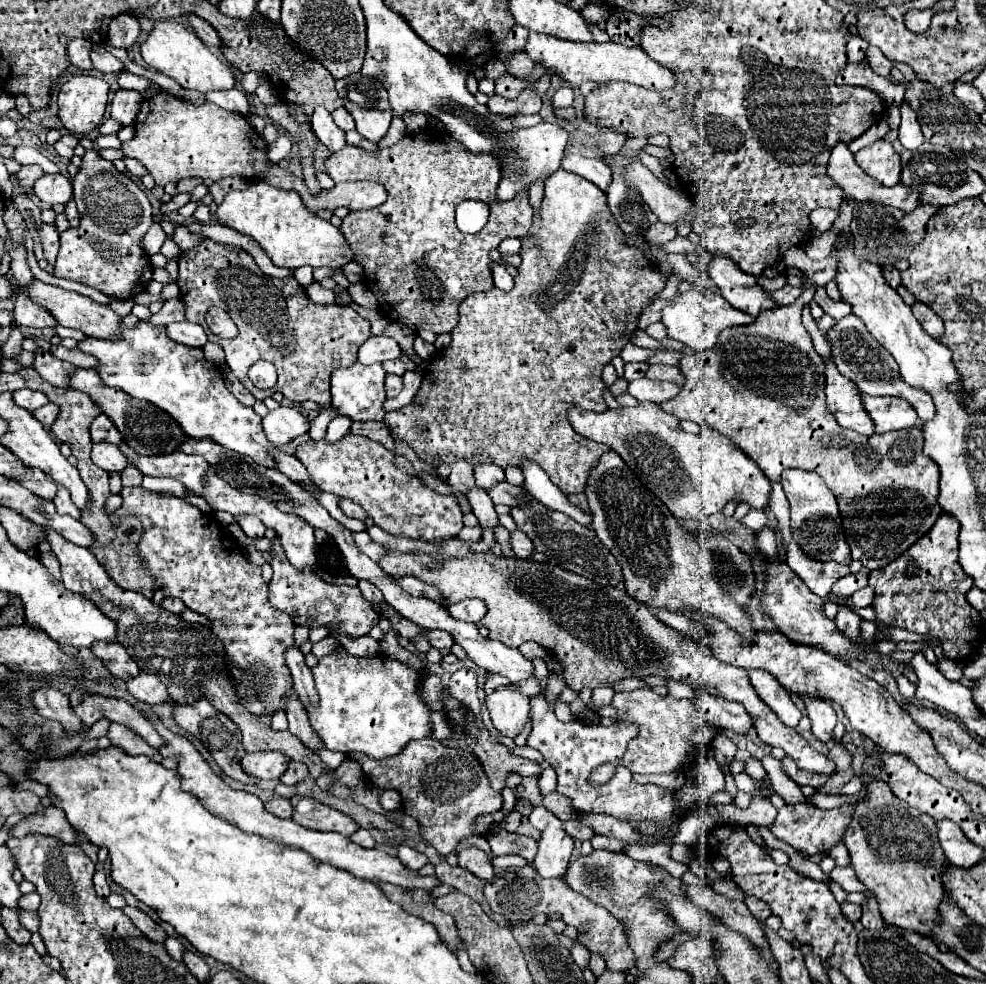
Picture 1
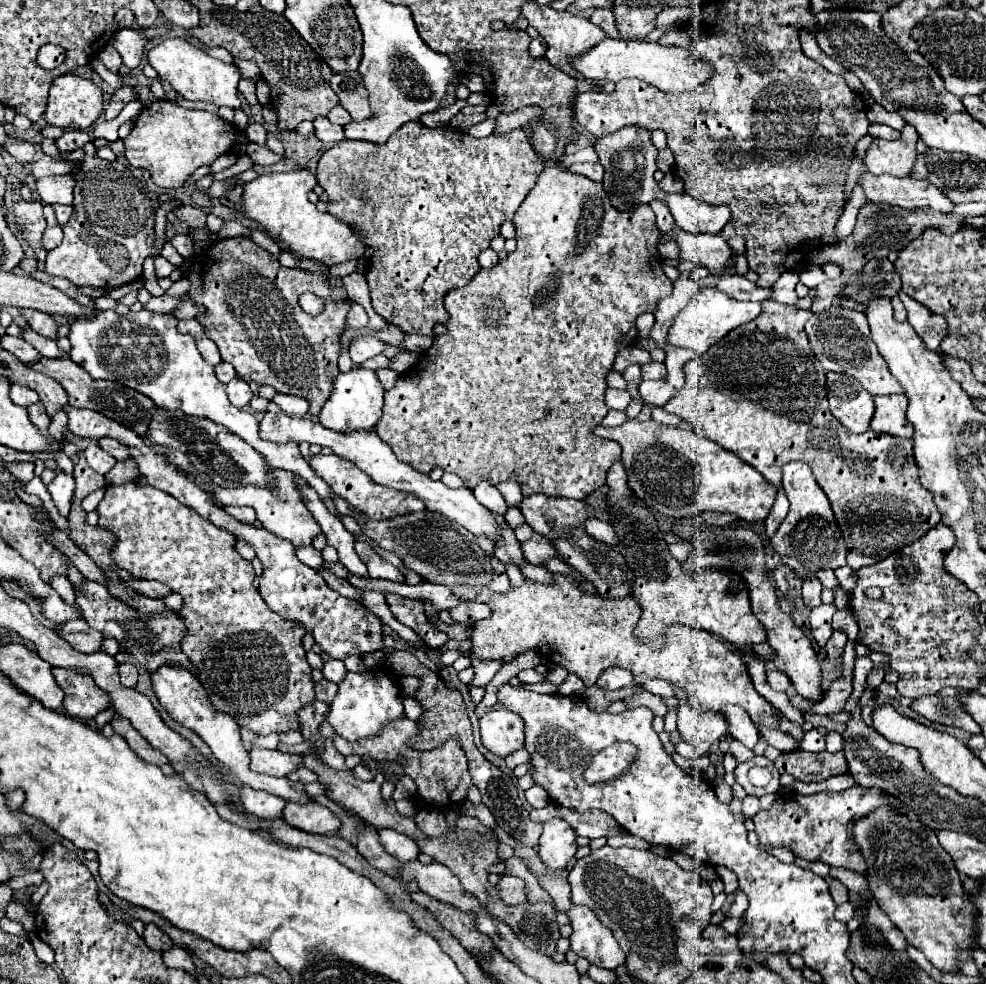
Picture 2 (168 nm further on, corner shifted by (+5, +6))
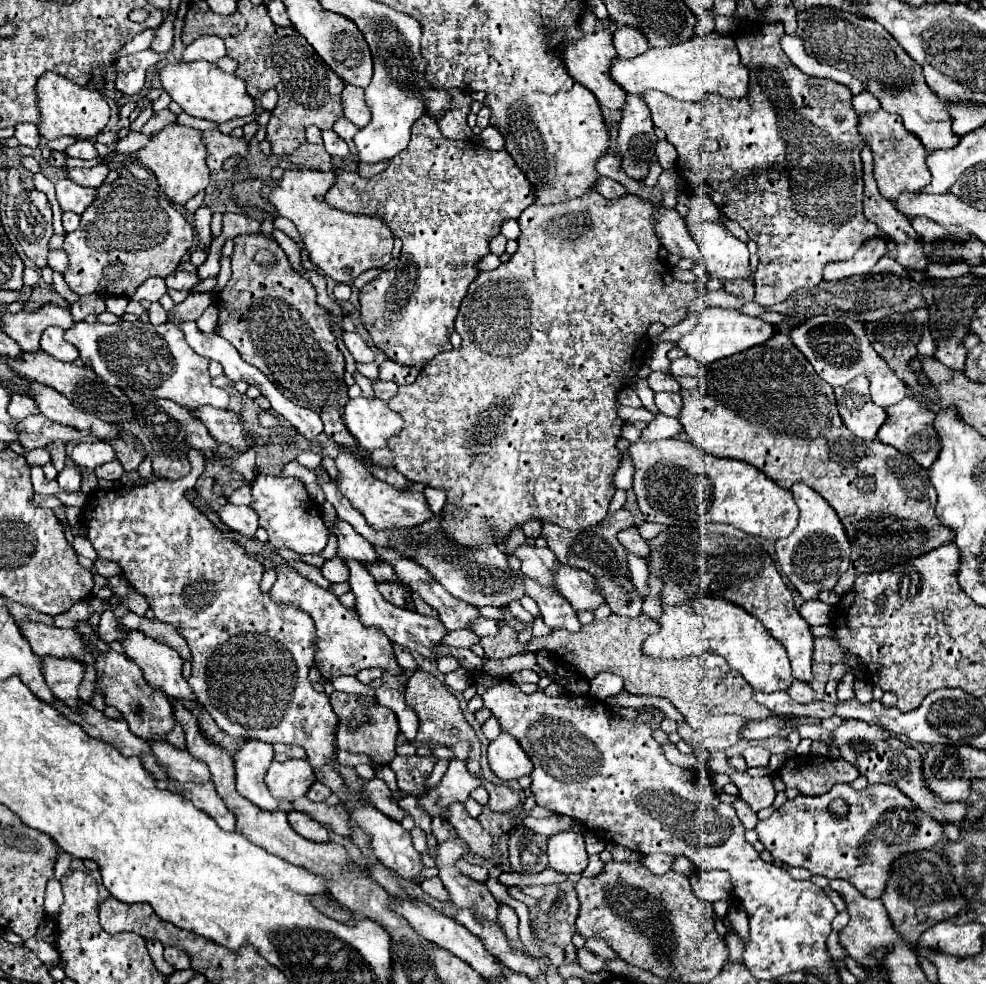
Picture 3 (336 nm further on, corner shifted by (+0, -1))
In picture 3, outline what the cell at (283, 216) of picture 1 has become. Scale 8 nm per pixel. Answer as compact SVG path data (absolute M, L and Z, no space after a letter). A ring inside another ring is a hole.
M287 170L283 174L281 184L269 194L269 202L277 208L277 212L297 226L311 262L325 274L337 282L353 282L359 274L369 268L385 266L393 254L393 234L387 222L379 216L365 216L365 214L349 214L331 208L323 198L325 192L335 184L335 174L319 172L319 170L303 170L293 172Z

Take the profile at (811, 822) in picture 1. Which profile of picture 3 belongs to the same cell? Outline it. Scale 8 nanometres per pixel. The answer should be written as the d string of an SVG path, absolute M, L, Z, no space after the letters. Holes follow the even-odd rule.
M835 784L835 788L823 796L797 796L795 800L787 800L767 820L761 820L755 830L759 842L763 842L775 860L785 866L807 868L811 874L827 876L829 880L847 880L865 898L881 898L895 858L929 850L945 838L937 820L919 810L913 800L889 784L875 784L865 790ZM833 798L843 798L849 804L845 818L835 818L827 810Z

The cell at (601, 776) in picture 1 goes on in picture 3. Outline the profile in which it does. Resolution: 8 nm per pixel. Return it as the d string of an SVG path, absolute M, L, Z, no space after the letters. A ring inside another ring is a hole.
M601 672L599 676L591 678L589 684L591 684L591 696L599 698L599 700L607 700L609 696L615 696L623 690L623 680L615 674L607 674L607 672Z

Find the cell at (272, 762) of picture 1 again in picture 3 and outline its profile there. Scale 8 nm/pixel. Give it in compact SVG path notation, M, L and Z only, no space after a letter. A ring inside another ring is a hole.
M273 760L265 776L265 784L271 788L271 794L287 802L303 798L313 782L317 782L317 778L307 760Z

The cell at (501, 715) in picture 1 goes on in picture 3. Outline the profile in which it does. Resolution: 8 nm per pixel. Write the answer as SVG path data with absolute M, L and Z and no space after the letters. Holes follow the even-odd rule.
M505 732L489 744L489 766L501 780L519 780L533 772L529 756Z

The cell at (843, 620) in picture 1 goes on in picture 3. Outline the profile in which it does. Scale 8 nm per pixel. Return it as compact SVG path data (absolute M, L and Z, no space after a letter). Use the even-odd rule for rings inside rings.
M845 674L845 676L843 676L843 680L841 680L839 686L837 686L837 698L839 698L839 700L853 700L853 698L855 698L853 680L855 680L853 674Z

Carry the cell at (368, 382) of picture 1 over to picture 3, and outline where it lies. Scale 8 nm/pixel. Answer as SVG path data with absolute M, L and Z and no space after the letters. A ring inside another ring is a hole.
M359 396L349 400L343 422L365 450L387 446L387 440L403 430L403 420L379 398L367 400Z

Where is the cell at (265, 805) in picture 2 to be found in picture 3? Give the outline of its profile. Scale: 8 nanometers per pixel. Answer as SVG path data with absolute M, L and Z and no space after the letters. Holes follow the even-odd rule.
M245 740L235 754L237 792L263 810L291 810L291 802L275 800L263 778L273 760L273 746L261 740Z

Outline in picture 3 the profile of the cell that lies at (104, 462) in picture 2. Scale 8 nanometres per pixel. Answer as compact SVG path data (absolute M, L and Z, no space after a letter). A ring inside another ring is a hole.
M111 460L103 464L101 468L95 468L95 476L105 478L105 480L119 480L123 476L123 466L119 464L119 460Z

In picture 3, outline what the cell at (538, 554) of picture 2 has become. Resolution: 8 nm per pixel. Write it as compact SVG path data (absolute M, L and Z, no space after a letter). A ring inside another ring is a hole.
M559 564L555 580L557 580L559 592L567 598L567 602L575 610L593 612L595 608L605 604L601 592L595 586L595 578L583 570L579 570L579 568Z

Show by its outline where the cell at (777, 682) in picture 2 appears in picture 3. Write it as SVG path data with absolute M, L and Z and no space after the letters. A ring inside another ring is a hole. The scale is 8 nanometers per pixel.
M795 680L795 682L791 684L791 688L787 690L787 694L789 694L795 702L801 702L801 704L807 704L807 702L813 702L813 700L815 700L815 694L813 694L811 686L809 686L809 684L803 684L803 682L799 682L799 680Z

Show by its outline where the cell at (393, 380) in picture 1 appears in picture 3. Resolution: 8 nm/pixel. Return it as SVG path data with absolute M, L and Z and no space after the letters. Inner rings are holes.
M381 380L373 382L375 396L377 396L377 398L381 398L381 400L385 400L385 402L389 402L389 400L395 396L397 388L399 388L399 386L397 386L395 382L381 382Z

